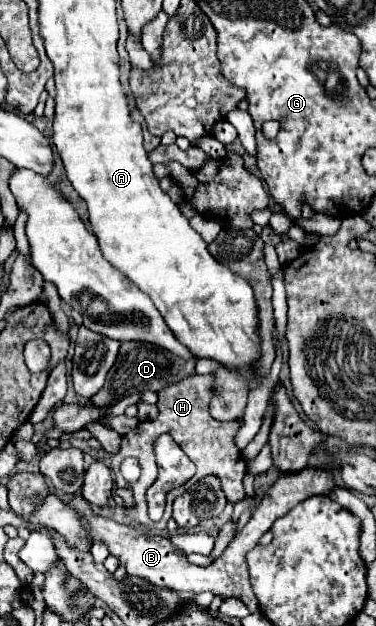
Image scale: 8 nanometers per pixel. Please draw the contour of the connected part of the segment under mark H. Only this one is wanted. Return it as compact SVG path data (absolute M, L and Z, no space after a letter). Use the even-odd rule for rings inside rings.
M206 374L206 376L190 376L184 378L182 382L168 386L164 390L158 392L158 408L160 414L154 420L144 420L138 422L138 426L134 430L130 430L126 436L122 436L120 442L120 450L112 454L112 472L116 476L116 486L120 488L128 488L132 490L134 496L134 506L126 508L126 516L134 522L138 522L140 526L150 526L148 520L148 512L146 512L146 490L148 490L148 454L152 454L152 442L156 436L170 432L172 438L178 442L178 446L186 452L186 456L196 464L196 476L188 482L196 482L198 478L206 476L206 474L216 474L222 482L222 490L226 492L228 502L240 502L244 498L244 486L242 486L242 478L246 474L246 462L244 456L240 452L240 448L234 442L234 436L240 428L238 422L218 422L210 416L208 412L208 404L210 404L210 396L214 396L214 376ZM128 456L134 456L140 462L142 474L140 480L134 484L128 484L122 474L120 474L120 462Z

